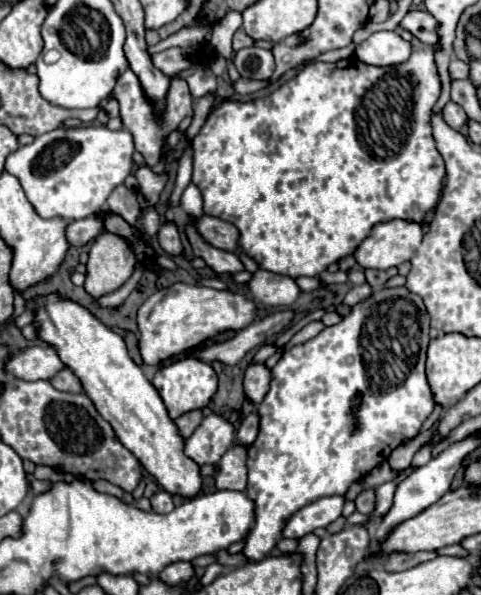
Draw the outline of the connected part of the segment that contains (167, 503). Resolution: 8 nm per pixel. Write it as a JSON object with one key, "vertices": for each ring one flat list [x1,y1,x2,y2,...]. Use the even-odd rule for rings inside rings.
{"vertices":[[159,491,159,493,155,493,153,497,151,497,151,505,153,505,153,511,155,513,169,513,169,511,173,511,173,499,171,499,171,495,167,493,167,491]]}

